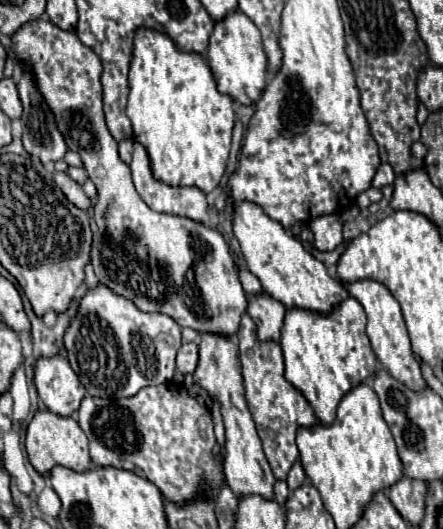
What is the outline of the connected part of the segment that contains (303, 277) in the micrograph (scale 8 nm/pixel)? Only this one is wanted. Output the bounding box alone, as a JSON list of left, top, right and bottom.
[233,201,349,313]

